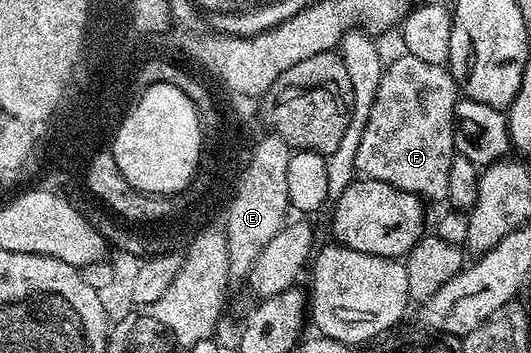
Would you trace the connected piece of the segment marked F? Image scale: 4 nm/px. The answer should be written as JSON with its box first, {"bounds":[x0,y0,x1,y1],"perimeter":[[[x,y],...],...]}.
{"bounds":[355,52,461,200],"perimeter":[[[403,52],[400,58],[386,63],[381,84],[375,93],[373,108],[369,120],[358,135],[359,143],[355,146],[355,166],[362,177],[381,180],[393,184],[410,194],[417,194],[424,200],[447,197],[449,168],[457,157],[455,153],[455,103],[460,101],[461,91],[455,85],[455,77],[447,66],[425,64],[417,56]]]}

